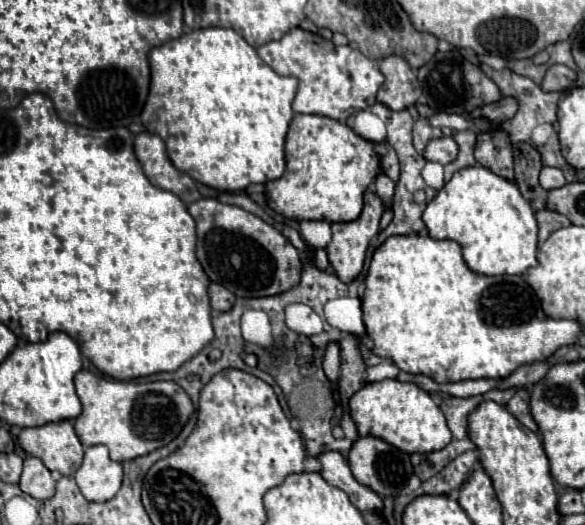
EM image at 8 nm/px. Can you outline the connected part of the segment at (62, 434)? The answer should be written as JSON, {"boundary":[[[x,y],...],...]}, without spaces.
{"boundary":[[[68,419],[22,429],[18,443],[28,455],[42,459],[50,471],[60,475],[74,475],[82,465],[84,447]]]}

